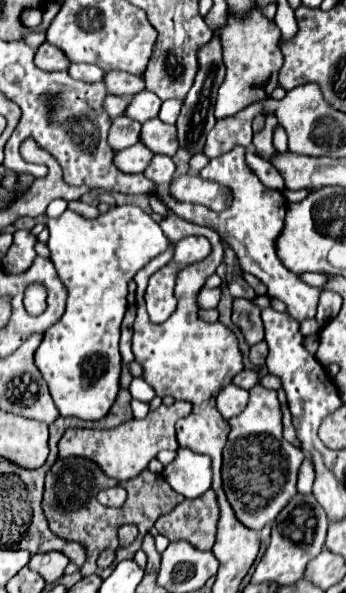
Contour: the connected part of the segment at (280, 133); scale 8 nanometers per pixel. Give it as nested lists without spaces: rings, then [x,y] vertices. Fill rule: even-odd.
[[[278,126],[274,131],[273,145],[278,152],[286,152],[288,150],[288,137],[281,126]]]

